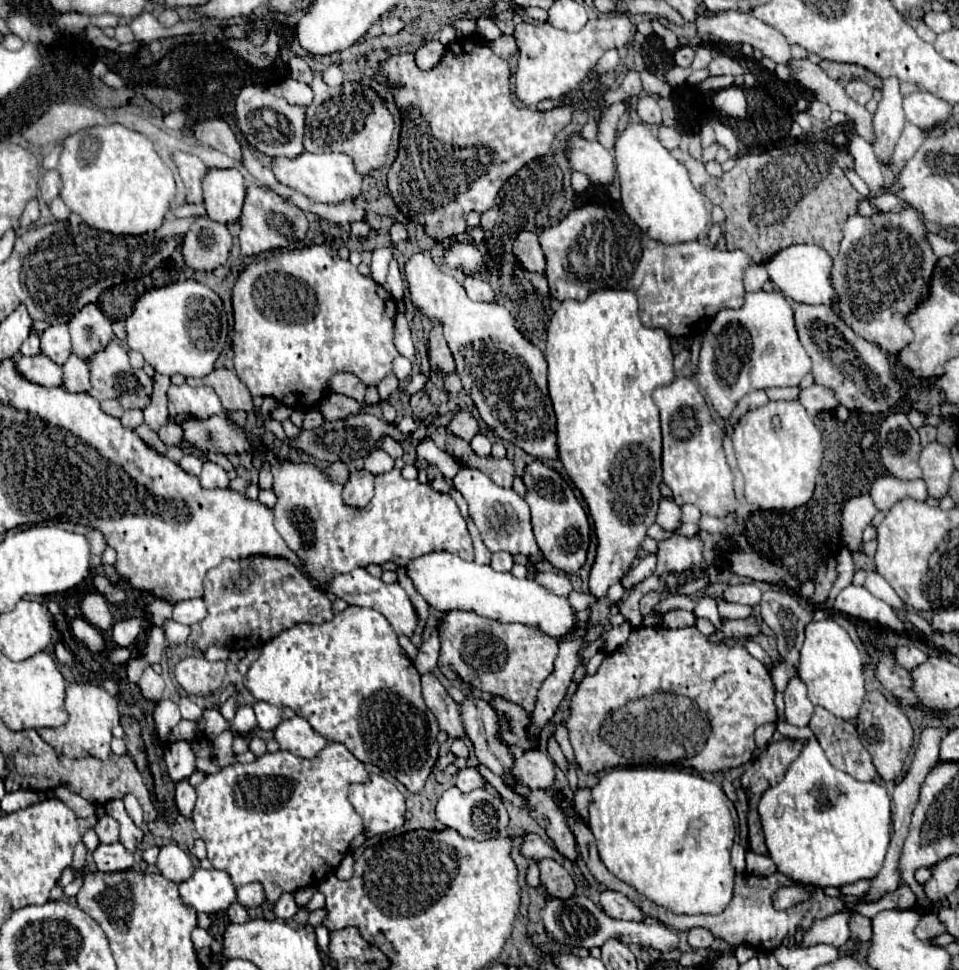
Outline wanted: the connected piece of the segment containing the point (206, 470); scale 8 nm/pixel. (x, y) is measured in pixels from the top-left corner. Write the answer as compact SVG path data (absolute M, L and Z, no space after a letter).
M206 462L200 474L200 482L204 488L226 488L228 486L228 474L222 466L214 462Z

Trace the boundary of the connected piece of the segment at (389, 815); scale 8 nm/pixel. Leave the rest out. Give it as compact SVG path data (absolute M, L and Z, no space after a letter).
M372 774L368 784L352 784L348 798L364 818L364 828L370 836L392 832L406 822L406 798L392 782L378 774Z

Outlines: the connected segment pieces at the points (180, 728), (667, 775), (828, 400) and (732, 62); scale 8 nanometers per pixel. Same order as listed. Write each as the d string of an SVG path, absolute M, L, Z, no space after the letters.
M182 720L172 732L172 740L190 740L192 742L192 736L196 736L196 728L198 728L196 722Z
M614 768L592 788L588 812L588 826L598 842L604 866L654 904L680 914L720 914L732 900L730 848L736 826L720 784L672 768Z
M812 384L810 388L802 388L798 402L808 410L812 418L816 418L822 410L832 410L838 406L832 392L828 392L826 388L820 388L818 384Z
M720 54L708 64L708 72L712 76L720 76L720 74L732 74L732 76L743 75L746 69L735 58Z

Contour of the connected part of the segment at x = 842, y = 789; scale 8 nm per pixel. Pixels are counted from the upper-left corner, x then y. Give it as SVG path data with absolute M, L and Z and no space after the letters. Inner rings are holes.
M808 740L800 752L800 756L790 764L784 780L774 788L766 790L760 804L758 814L762 820L764 842L768 848L768 856L776 864L778 872L788 876L796 884L818 886L818 888L842 888L846 884L854 884L864 878L874 878L888 852L892 820L890 820L890 796L880 782L860 782L846 772L834 768L820 748L818 740ZM780 794L788 794L794 798L794 810L780 810Z

